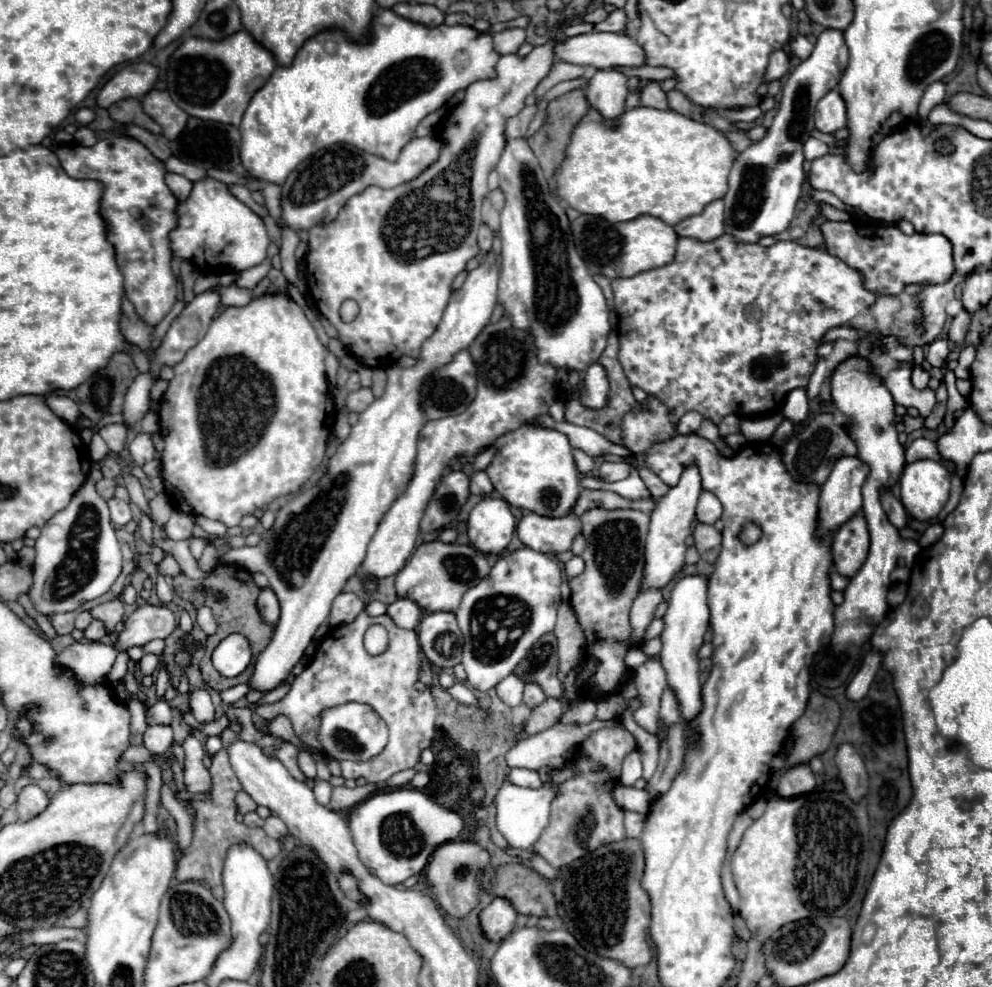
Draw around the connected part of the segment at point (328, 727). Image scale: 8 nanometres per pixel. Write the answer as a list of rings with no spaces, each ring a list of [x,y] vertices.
[[[347,702],[341,706],[327,708],[319,714],[317,740],[321,742],[325,756],[337,762],[343,762],[343,760],[367,762],[373,756],[381,754],[383,748],[387,746],[387,726],[371,706],[365,706],[359,702]]]

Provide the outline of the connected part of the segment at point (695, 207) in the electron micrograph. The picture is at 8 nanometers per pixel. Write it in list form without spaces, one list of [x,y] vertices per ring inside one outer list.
[[[637,106],[625,110],[617,120],[605,120],[599,110],[589,108],[585,118],[573,128],[565,160],[557,166],[557,196],[581,214],[601,216],[607,222],[625,222],[641,214],[651,214],[675,226],[677,222],[701,214],[703,208],[725,196],[727,174],[733,166],[733,148],[727,138],[709,124],[695,122],[673,110]]]

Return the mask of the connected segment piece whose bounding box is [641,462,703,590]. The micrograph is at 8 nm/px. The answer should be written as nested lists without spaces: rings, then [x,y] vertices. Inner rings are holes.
[[[693,462],[683,470],[677,486],[671,486],[665,496],[655,500],[655,510],[651,512],[649,536],[645,544],[645,572],[643,572],[643,584],[641,584],[643,590],[667,586],[675,578],[675,574],[681,570],[685,548],[687,548],[685,538],[689,536],[689,528],[695,520],[695,506],[697,506],[697,498],[701,490],[703,490],[701,474],[697,470],[697,464]]]

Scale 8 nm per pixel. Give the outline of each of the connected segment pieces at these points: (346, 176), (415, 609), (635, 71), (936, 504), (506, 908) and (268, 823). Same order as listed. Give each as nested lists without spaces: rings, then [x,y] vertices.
[[[435,134],[413,138],[395,162],[377,158],[351,144],[335,144],[327,150],[321,150],[319,156],[301,162],[281,186],[281,218],[277,220],[277,226],[299,232],[311,230],[313,226],[321,226],[325,222],[333,222],[341,206],[345,206],[345,202],[353,194],[361,194],[361,190],[369,186],[393,188],[401,182],[411,182],[413,178],[417,178],[417,174],[423,174],[433,162],[437,162],[439,152],[441,140]]]
[[[399,598],[395,600],[393,604],[387,606],[387,614],[393,618],[393,622],[401,628],[407,628],[407,630],[415,630],[417,624],[419,624],[419,606],[413,602],[413,600],[407,600],[407,598]]]
[[[641,66],[641,68],[619,68],[627,76],[637,76],[641,80],[667,80],[675,78],[673,70],[669,68],[655,68],[655,66]]]
[[[917,460],[905,466],[899,490],[907,514],[915,520],[935,518],[949,498],[951,474],[935,460]]]
[[[495,898],[481,914],[481,926],[485,930],[485,936],[493,942],[505,938],[513,932],[517,926],[517,910],[513,910],[513,904],[507,898]]]
[[[269,816],[269,818],[265,820],[263,830],[265,830],[265,834],[269,834],[269,836],[275,838],[275,840],[281,840],[283,836],[289,834],[289,832],[287,832],[287,826],[285,826],[285,824],[281,822],[281,818],[277,818],[277,816]]]

